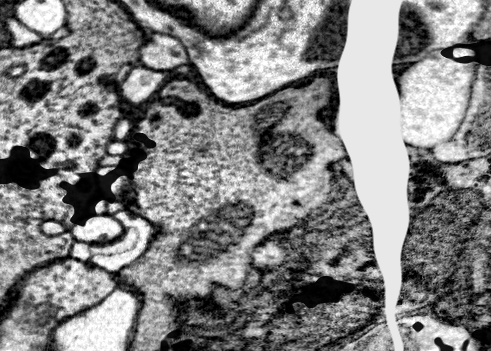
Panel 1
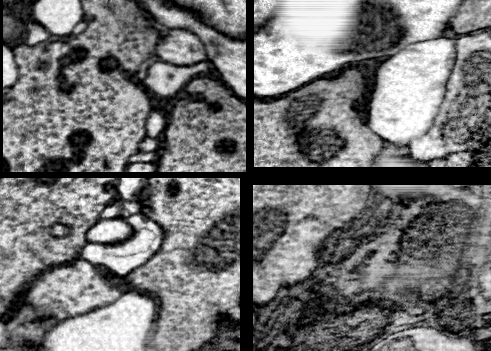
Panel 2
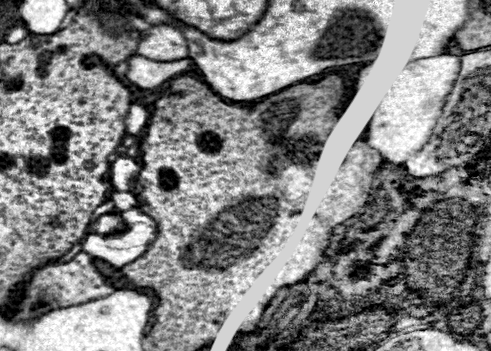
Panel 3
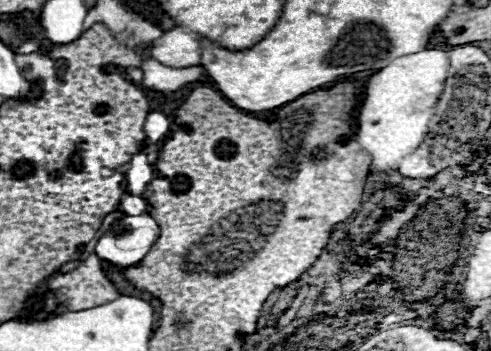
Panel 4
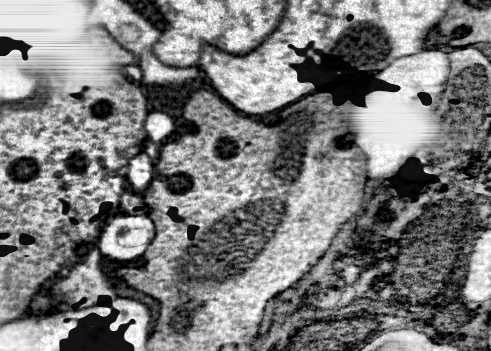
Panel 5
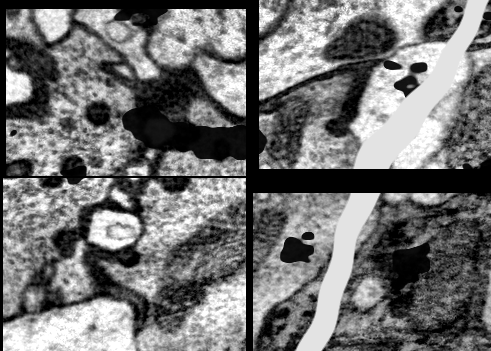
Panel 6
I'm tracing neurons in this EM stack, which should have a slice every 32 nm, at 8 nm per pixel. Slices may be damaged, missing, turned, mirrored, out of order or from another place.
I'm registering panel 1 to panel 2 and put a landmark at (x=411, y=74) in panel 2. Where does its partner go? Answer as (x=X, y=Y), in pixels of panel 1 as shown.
(x=434, y=83)

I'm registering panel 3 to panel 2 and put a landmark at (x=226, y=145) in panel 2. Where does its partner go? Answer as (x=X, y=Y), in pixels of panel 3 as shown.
(x=209, y=142)

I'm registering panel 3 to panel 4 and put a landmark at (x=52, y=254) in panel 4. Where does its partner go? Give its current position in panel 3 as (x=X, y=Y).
(x=42, y=249)

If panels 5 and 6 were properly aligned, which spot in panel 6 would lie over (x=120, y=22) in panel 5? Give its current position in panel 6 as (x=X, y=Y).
(x=106, y=20)

